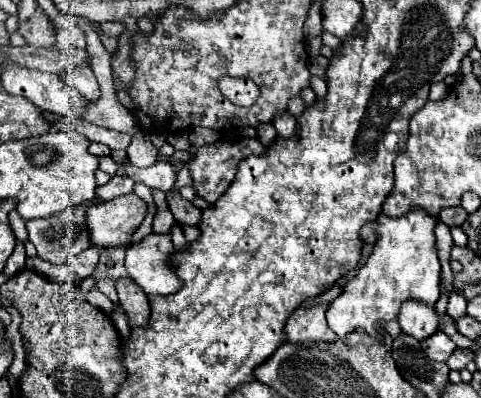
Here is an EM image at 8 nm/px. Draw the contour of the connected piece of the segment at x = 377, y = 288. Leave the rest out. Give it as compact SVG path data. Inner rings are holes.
M416 208L400 218L380 214L376 222L378 238L374 242L372 254L358 270L358 274L348 280L344 292L330 304L326 312L328 326L338 334L340 340L346 340L346 334L358 328L382 340L376 324L380 324L382 320L396 320L402 302L420 300L428 306L434 306L440 298L440 260L434 236L438 220L422 208Z

